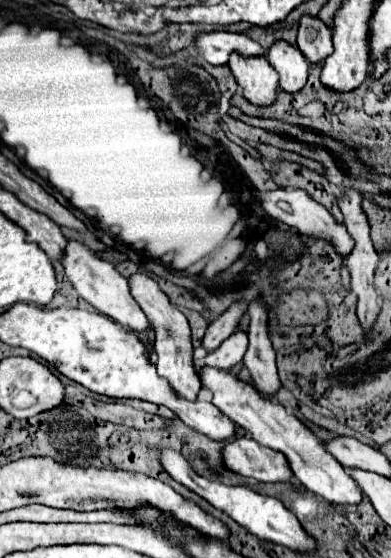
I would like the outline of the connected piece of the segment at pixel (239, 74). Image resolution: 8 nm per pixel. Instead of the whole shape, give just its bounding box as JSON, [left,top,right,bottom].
[229,53,279,107]

